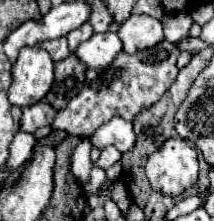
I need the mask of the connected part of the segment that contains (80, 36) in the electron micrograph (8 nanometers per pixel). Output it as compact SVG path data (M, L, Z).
M87 21L87 23L83 23L79 29L75 29L75 31L71 31L71 33L67 35L67 39L69 39L69 49L75 51L75 47L79 47L79 43L87 41L91 35L93 35L93 27L91 27L91 23Z

